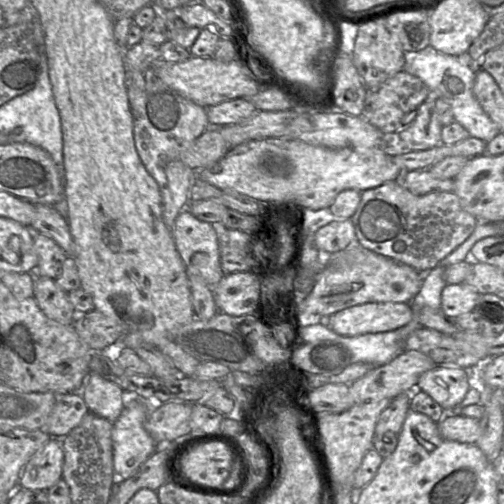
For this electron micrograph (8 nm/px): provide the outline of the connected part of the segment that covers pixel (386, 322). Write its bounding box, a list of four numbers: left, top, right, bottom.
[327,302,413,336]

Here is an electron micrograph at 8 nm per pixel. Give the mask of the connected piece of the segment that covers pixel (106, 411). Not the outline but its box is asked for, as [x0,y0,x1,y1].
[81,373,125,423]

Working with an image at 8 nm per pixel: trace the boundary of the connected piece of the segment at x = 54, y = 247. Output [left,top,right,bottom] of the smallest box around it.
[33,234,68,279]

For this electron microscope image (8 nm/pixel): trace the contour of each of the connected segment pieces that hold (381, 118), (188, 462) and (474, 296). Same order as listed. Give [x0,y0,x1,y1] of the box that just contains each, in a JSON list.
[[363,69,432,156],[178,442,232,486],[441,283,484,319]]

